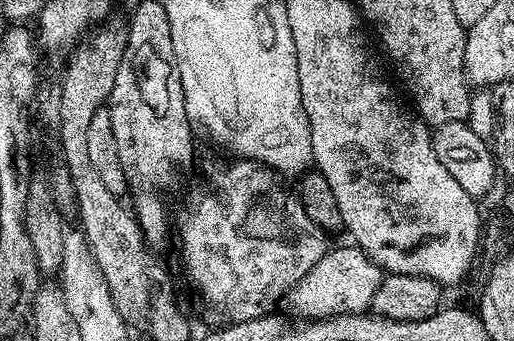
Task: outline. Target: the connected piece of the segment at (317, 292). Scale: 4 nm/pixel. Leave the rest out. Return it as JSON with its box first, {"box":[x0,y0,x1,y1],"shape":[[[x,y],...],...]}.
{"box":[288,247,382,320],"shape":[[[333,247],[288,292],[291,315],[301,320],[324,320],[347,312],[366,312],[382,279],[382,270],[361,248]]]}

